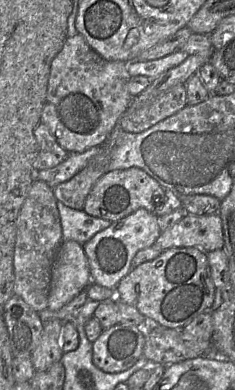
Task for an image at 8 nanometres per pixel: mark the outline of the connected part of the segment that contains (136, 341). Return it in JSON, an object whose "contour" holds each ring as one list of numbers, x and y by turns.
{"contour":[[118,323,92,343,93,363,106,373,125,371,143,356,145,340,145,326]]}

